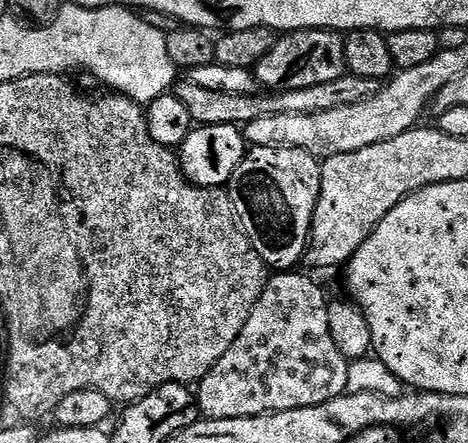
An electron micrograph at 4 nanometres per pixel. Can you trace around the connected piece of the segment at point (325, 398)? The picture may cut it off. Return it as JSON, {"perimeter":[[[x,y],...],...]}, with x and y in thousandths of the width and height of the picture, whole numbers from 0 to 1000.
{"perimeter":[[[590,612],[573,628],[573,643],[560,657],[551,684],[534,702],[534,720],[526,720],[526,738],[517,738],[517,756],[500,765],[500,783],[483,792],[449,837],[423,862],[423,912],[429,935],[442,948],[464,950],[466,946],[517,946],[519,941],[558,941],[571,932],[600,932],[603,928],[628,928],[637,919],[679,919],[679,910],[705,910],[705,901],[722,901],[744,885],[744,826],[746,817],[714,783],[714,765],[705,756],[705,720],[701,718],[703,673],[692,673],[692,661],[656,625],[656,614],[643,612]]]}

